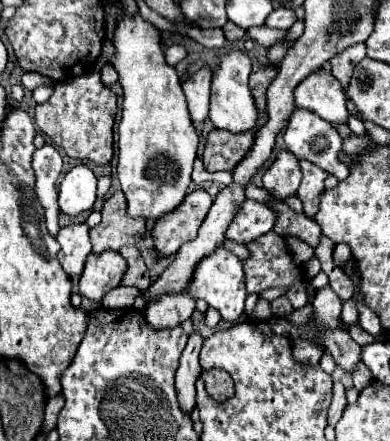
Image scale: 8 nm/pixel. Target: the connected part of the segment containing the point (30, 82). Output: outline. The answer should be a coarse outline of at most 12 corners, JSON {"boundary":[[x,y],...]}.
{"boundary":[[23,73],[25,89],[37,89],[41,85],[55,85],[47,77],[37,73]]}

